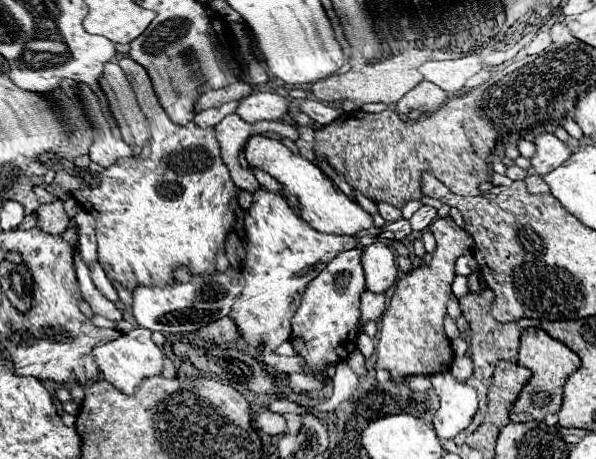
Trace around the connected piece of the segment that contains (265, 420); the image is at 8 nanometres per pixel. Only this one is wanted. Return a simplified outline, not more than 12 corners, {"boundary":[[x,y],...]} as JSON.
{"boundary":[[275,412],[257,414],[255,424],[271,436],[285,434],[285,418]]}

